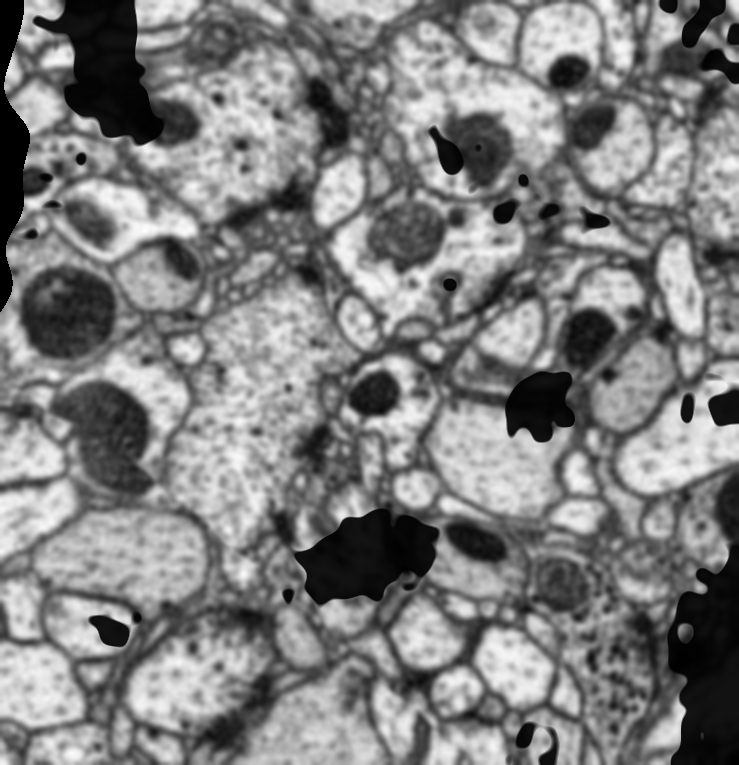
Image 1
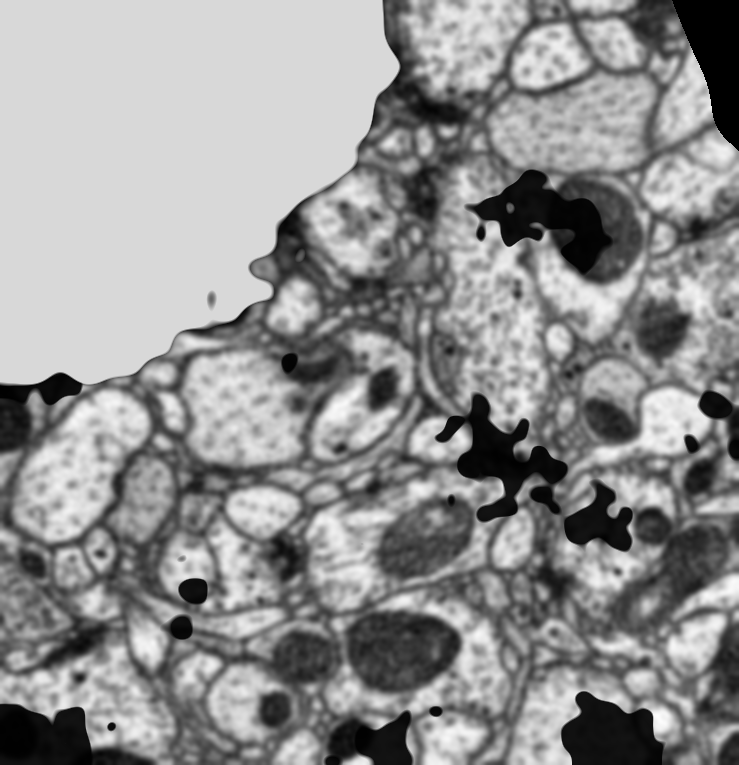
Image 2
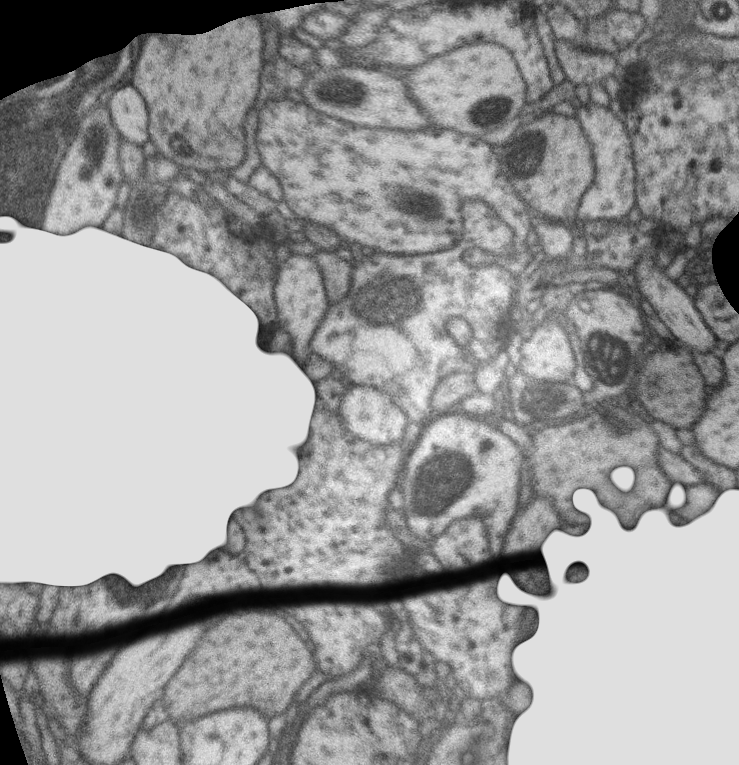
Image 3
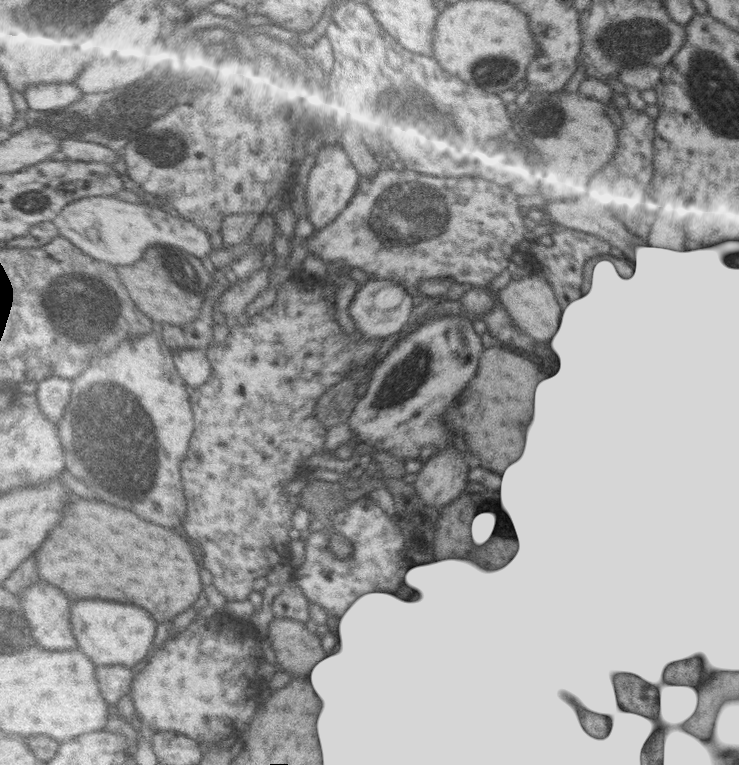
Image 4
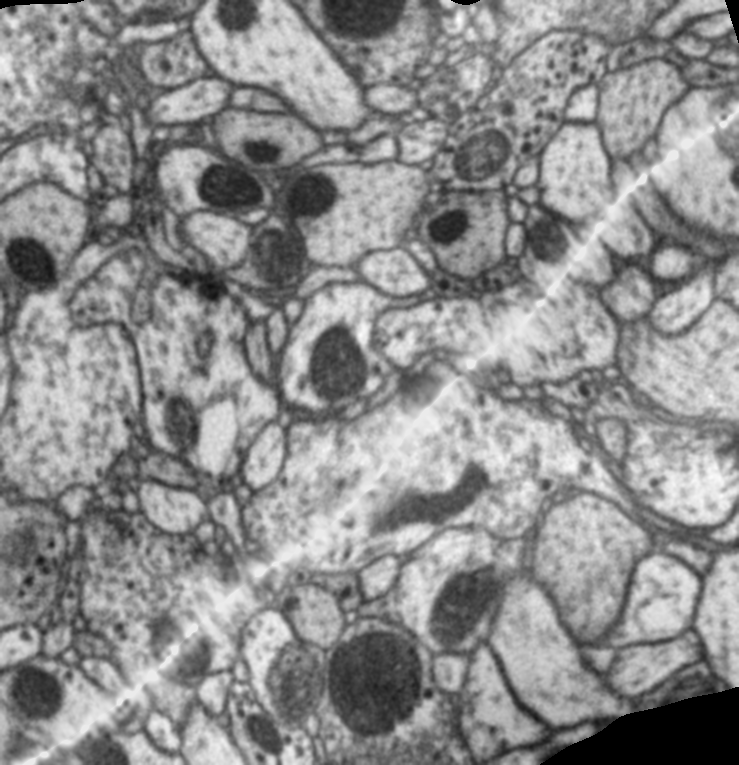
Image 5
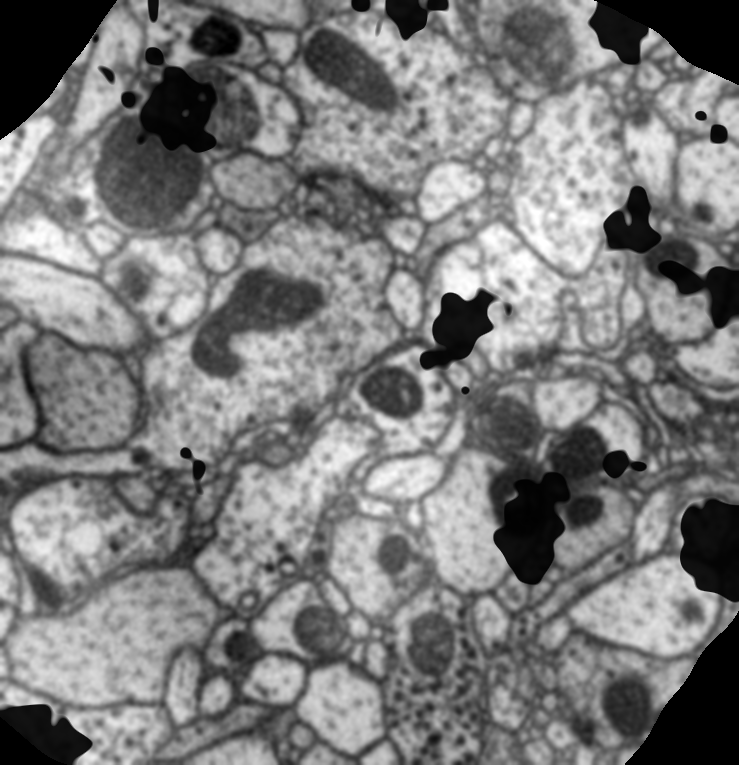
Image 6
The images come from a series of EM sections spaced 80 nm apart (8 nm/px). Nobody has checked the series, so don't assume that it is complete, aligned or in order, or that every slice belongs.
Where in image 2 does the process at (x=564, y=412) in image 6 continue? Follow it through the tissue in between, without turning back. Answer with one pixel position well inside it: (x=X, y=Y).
(x=261, y=511)

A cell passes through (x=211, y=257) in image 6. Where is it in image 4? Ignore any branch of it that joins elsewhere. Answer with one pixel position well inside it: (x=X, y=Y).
(x=193, y=367)

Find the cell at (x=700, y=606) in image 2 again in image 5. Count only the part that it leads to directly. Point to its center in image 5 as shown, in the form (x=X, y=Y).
(x=108, y=675)

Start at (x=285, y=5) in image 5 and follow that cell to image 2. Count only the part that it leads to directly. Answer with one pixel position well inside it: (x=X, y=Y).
(x=62, y=490)

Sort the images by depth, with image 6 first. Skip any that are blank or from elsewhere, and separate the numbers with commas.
6, 5, 3, 1, 4, 2

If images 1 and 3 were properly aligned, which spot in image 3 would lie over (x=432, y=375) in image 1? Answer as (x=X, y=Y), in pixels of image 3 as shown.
(x=493, y=424)

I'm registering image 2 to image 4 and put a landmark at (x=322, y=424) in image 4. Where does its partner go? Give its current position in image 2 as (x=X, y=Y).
(x=439, y=335)

